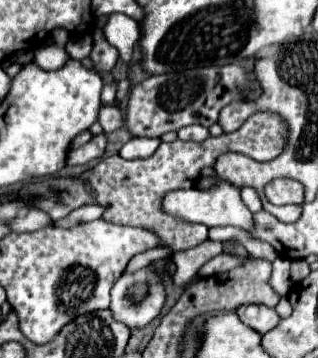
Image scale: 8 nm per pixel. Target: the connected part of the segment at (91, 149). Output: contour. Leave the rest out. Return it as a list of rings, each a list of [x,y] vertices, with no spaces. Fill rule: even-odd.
[[[98,134],[98,136],[92,136],[90,142],[70,150],[68,154],[68,160],[66,164],[68,166],[78,166],[78,164],[88,164],[88,162],[94,162],[98,158],[102,158],[104,154],[104,148],[106,148],[106,134]]]

